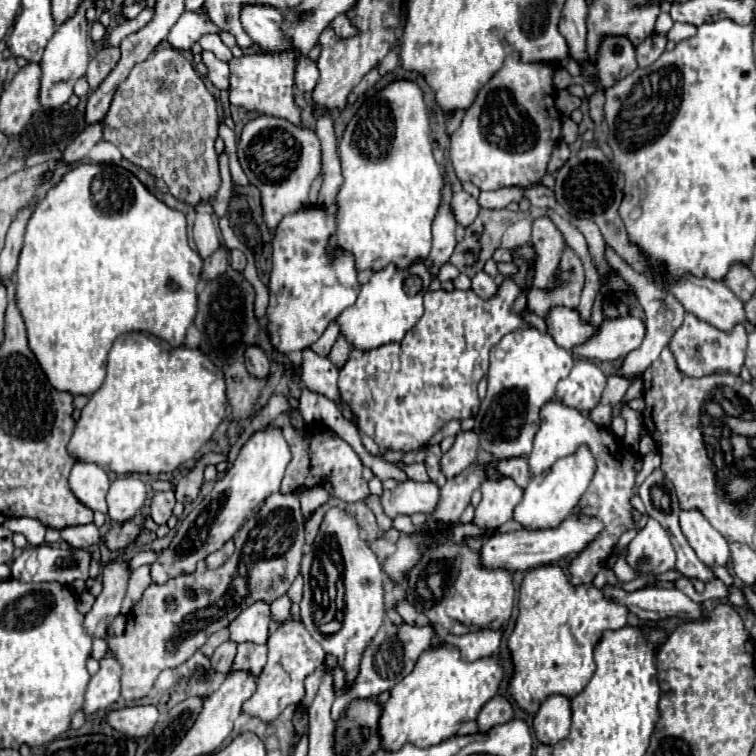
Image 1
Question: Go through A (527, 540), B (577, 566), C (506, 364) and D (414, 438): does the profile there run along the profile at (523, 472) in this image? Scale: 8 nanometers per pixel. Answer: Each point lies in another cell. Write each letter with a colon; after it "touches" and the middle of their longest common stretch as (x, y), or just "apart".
A: apart
B: touches (528, 465)
C: touches (502, 457)
D: apart

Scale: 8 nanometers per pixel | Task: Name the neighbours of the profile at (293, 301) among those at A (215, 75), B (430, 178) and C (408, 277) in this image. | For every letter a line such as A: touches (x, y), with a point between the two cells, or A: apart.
A: apart
B: touches (340, 247)
C: touches (352, 303)

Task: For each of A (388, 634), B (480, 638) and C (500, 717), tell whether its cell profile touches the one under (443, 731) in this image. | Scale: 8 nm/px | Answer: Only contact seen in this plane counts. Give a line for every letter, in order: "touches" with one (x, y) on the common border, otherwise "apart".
A: touches (411, 670)
B: touches (462, 654)
C: touches (485, 703)

